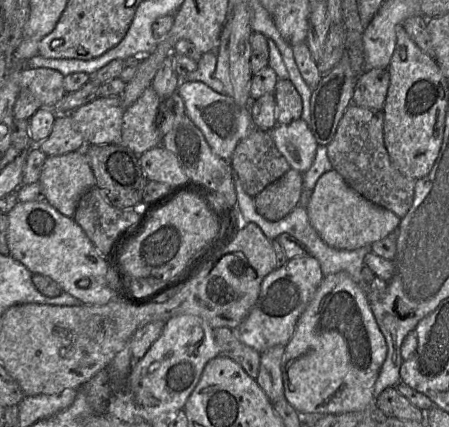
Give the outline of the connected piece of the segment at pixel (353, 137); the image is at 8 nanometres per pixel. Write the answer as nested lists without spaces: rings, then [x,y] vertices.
[[[351,104],[327,146],[333,167],[346,184],[368,201],[403,218],[412,206],[416,180],[401,174],[392,164],[384,144],[384,113]]]

